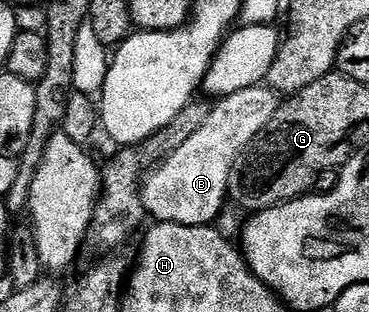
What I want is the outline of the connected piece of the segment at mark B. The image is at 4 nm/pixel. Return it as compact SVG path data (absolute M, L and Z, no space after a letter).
M265 84L253 85L221 98L211 108L208 119L204 119L204 125L196 131L196 135L191 135L185 143L180 143L172 155L168 155L165 161L145 174L142 182L142 206L146 208L147 214L154 217L155 222L167 221L181 225L209 225L217 222L224 209L222 204L227 204L228 201L228 179L232 163L240 151L248 147L250 140L270 122L272 115L276 115L279 104L279 94Z

